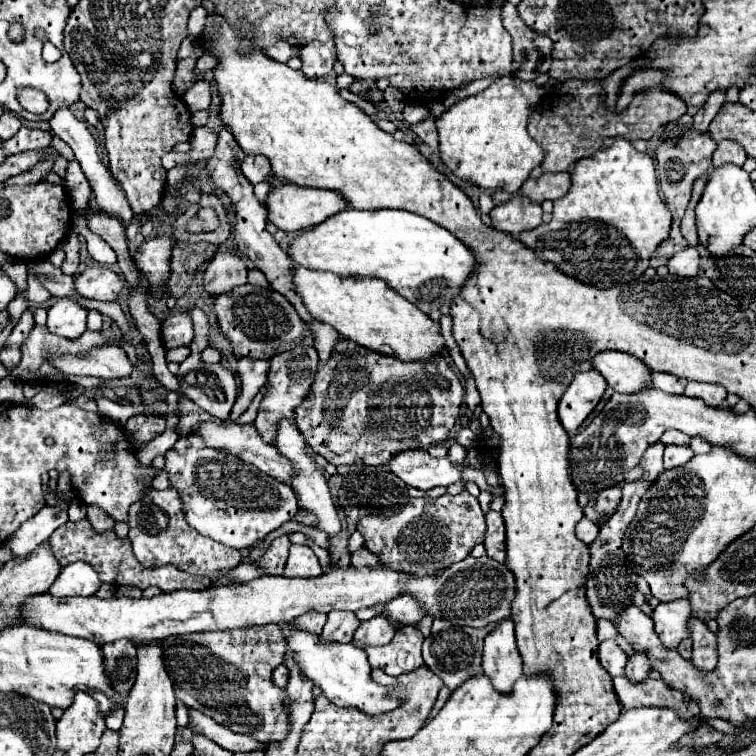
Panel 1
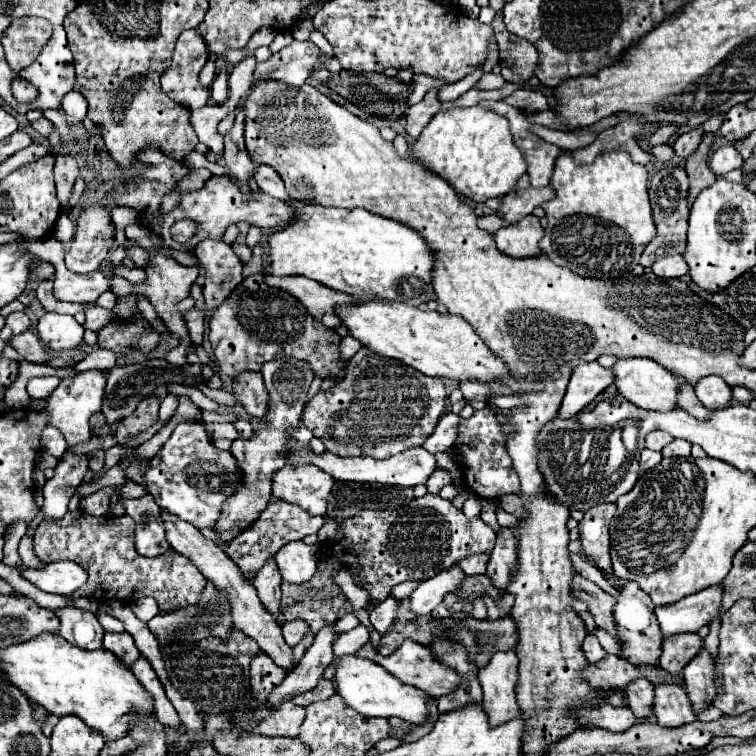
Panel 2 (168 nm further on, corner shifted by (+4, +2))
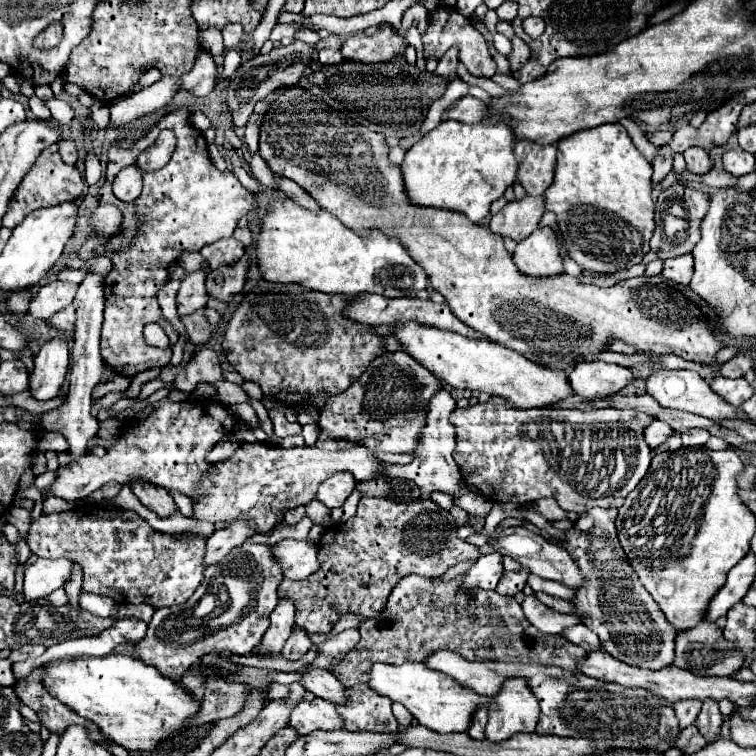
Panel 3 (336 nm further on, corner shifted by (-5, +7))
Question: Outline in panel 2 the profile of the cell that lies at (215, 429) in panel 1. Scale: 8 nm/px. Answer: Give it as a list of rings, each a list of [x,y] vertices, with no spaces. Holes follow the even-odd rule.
[[[284,466],[274,474],[274,498],[302,506],[314,516],[324,516],[334,478],[316,466]]]

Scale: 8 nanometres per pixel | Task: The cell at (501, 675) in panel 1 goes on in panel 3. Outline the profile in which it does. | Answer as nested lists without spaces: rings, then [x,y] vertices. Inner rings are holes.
[[[509,677],[489,707],[485,735],[489,741],[503,741],[517,731],[533,733],[539,717],[539,705],[525,677]]]

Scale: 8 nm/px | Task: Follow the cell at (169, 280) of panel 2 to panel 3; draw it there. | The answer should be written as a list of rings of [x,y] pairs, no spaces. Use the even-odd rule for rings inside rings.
[[[193,271],[187,273],[185,279],[181,281],[181,287],[177,291],[177,311],[179,315],[193,313],[207,303],[207,291],[205,291],[205,271]]]

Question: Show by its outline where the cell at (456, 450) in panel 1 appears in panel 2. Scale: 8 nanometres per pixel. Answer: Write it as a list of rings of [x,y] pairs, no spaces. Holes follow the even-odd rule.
[[[436,470],[436,472],[428,478],[426,488],[428,488],[430,494],[438,494],[440,488],[446,486],[446,484],[450,484],[450,482],[452,482],[452,478],[450,478],[450,474],[448,474],[446,470]]]

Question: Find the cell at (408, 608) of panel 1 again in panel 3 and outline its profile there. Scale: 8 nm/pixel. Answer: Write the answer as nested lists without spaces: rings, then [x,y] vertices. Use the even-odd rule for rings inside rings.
[[[491,553],[491,555],[481,555],[471,569],[463,575],[463,583],[461,589],[495,589],[499,579],[503,575],[503,565],[501,565],[501,555],[499,553]]]

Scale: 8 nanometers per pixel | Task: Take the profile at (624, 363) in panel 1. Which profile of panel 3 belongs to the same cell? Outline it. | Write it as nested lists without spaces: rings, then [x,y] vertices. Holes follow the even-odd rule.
[[[655,369],[647,379],[647,393],[651,397],[655,397],[659,401],[661,407],[669,407],[669,409],[681,409],[681,411],[689,411],[701,417],[707,417],[711,421],[719,421],[719,419],[735,419],[735,417],[743,417],[747,419],[747,415],[741,409],[735,409],[731,405],[727,405],[717,393],[711,391],[711,387],[707,385],[707,381],[697,373],[697,371],[687,371],[687,369]]]

